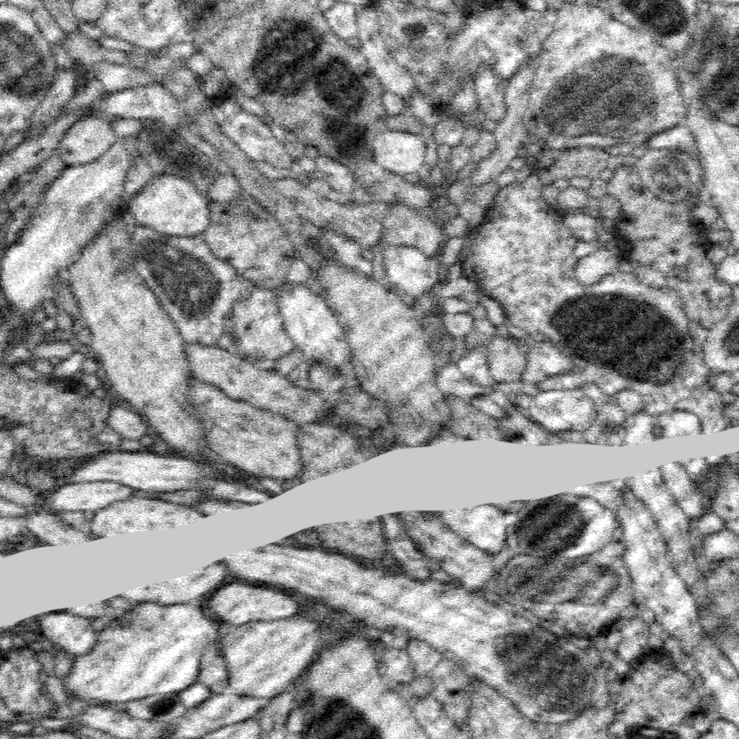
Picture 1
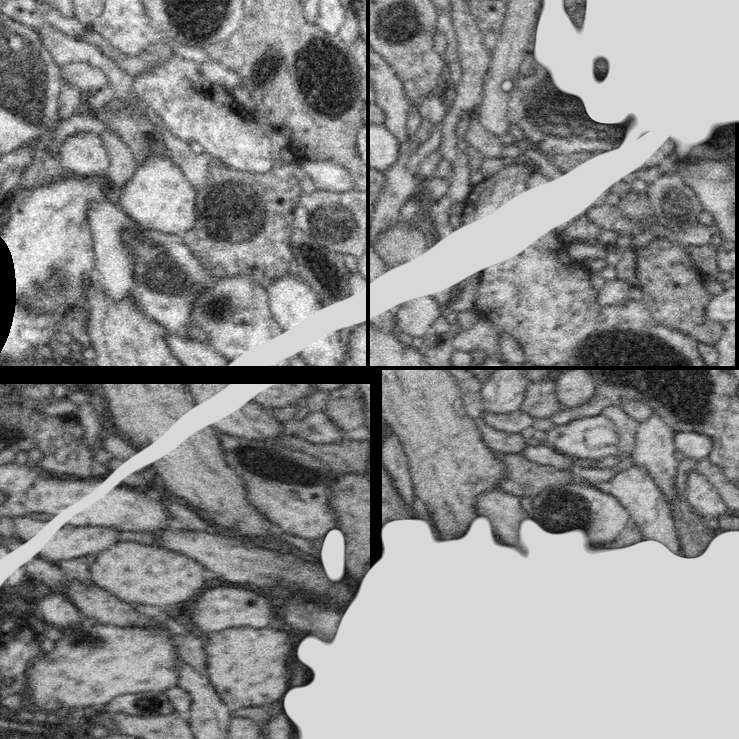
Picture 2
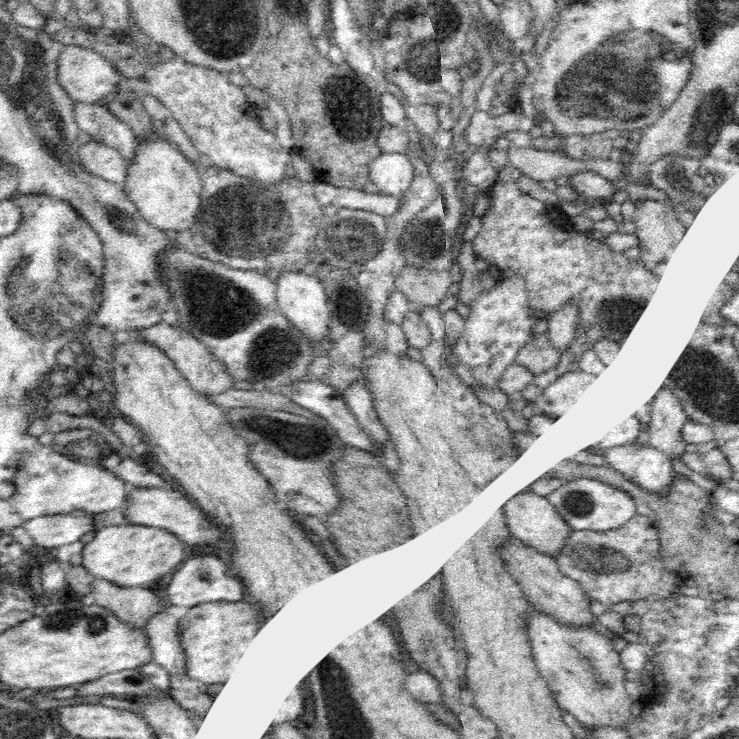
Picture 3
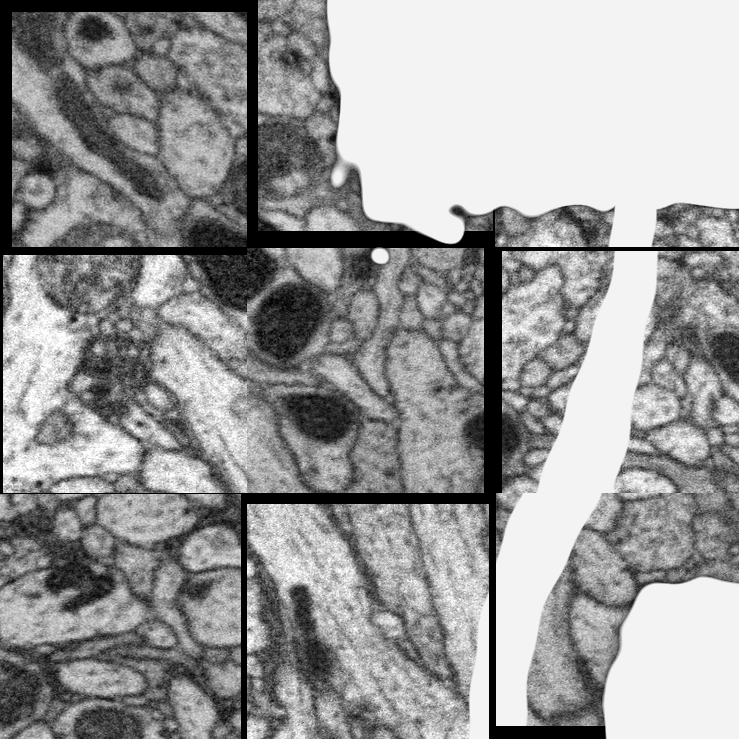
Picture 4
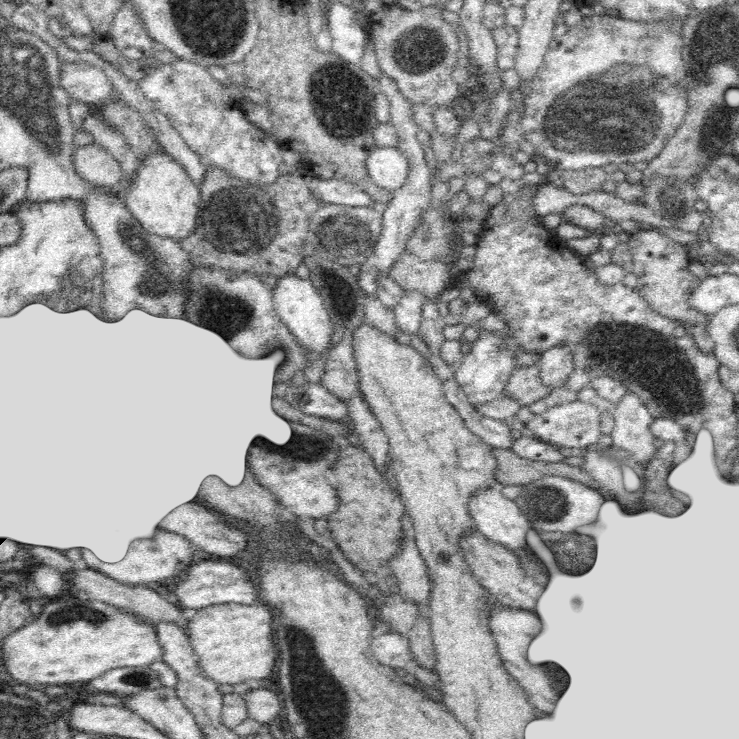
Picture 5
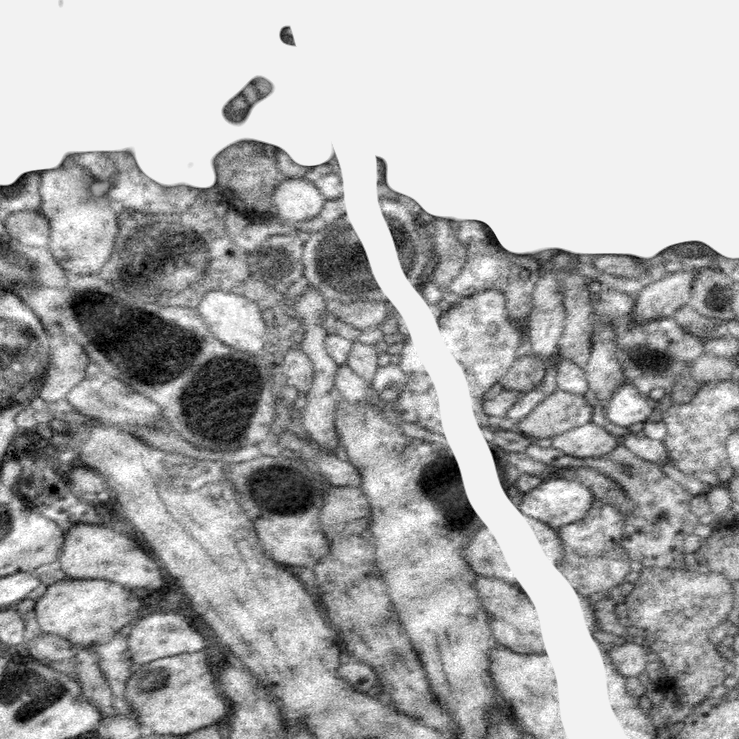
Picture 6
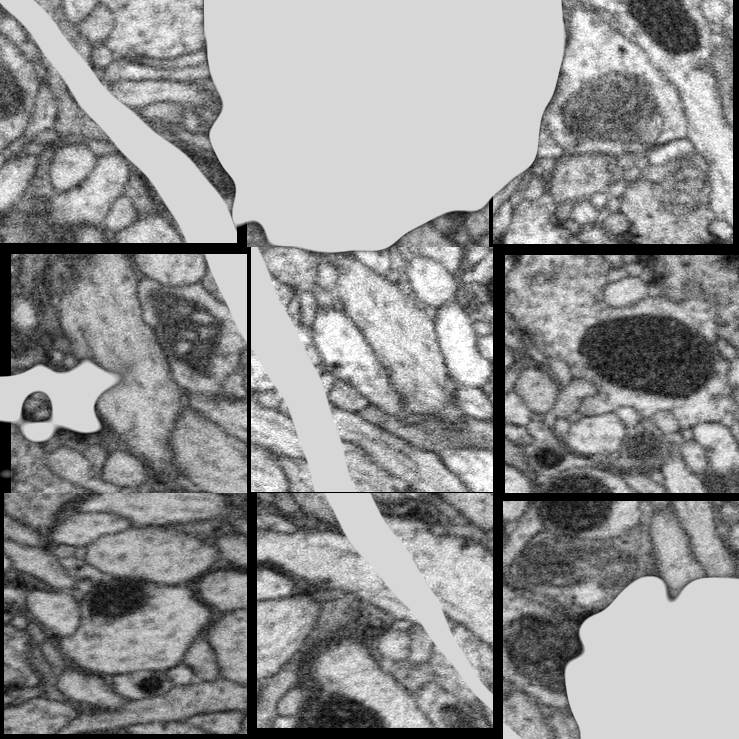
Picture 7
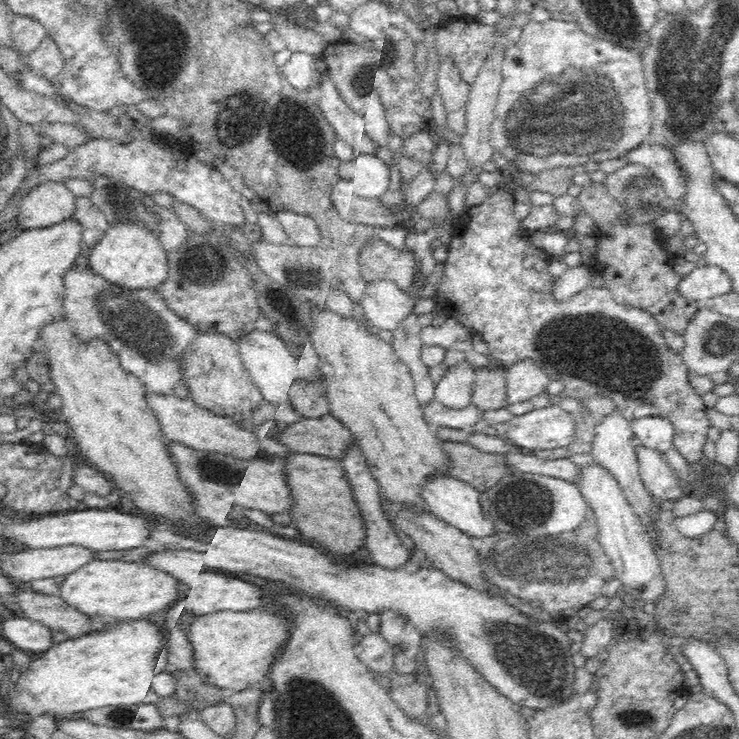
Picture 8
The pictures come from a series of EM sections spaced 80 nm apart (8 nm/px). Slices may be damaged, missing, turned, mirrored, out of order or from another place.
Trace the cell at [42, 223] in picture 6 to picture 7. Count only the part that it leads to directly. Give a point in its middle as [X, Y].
[72, 163]

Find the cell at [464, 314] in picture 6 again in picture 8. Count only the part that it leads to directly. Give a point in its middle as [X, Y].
[454, 391]

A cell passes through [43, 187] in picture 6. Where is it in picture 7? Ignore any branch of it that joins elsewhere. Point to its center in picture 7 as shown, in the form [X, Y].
[170, 258]

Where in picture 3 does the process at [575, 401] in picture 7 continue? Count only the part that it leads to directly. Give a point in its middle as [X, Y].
[561, 330]

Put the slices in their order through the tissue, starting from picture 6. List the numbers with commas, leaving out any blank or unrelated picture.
6, 4, 3, 5, 2, 8, 1, 7

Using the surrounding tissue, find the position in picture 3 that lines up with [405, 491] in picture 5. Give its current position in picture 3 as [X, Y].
[411, 500]

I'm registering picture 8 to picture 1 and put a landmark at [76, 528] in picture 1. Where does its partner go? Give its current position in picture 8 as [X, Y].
[50, 596]

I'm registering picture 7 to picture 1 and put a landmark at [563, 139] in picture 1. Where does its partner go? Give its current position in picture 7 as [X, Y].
[574, 148]

